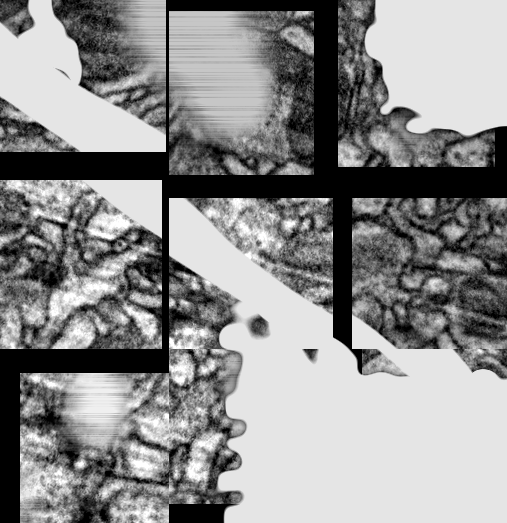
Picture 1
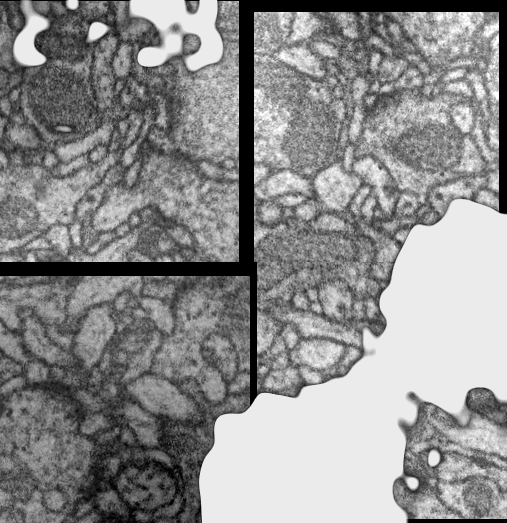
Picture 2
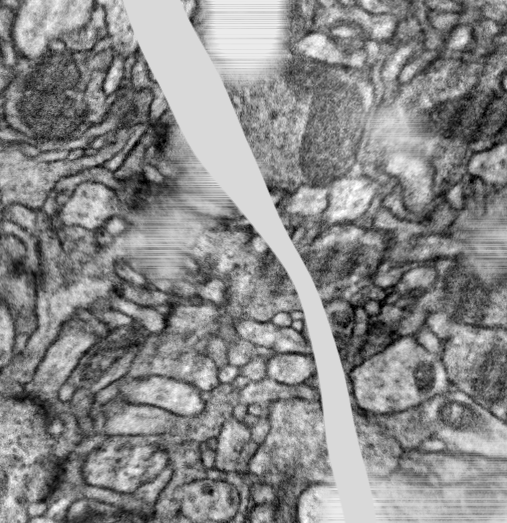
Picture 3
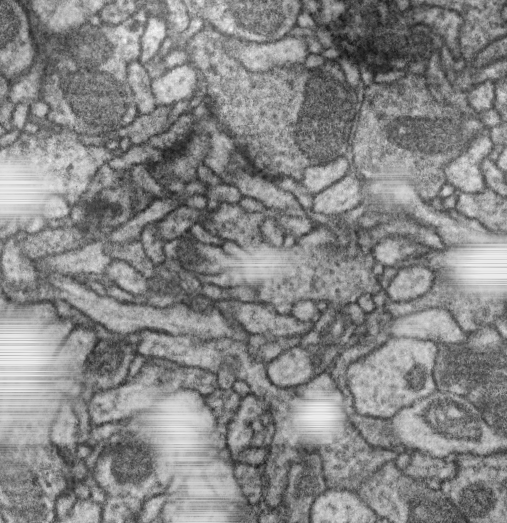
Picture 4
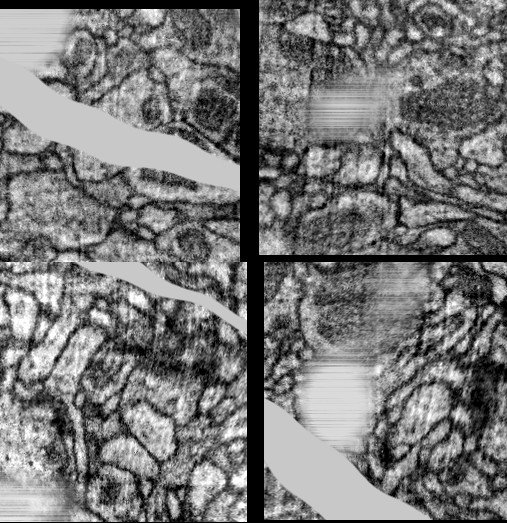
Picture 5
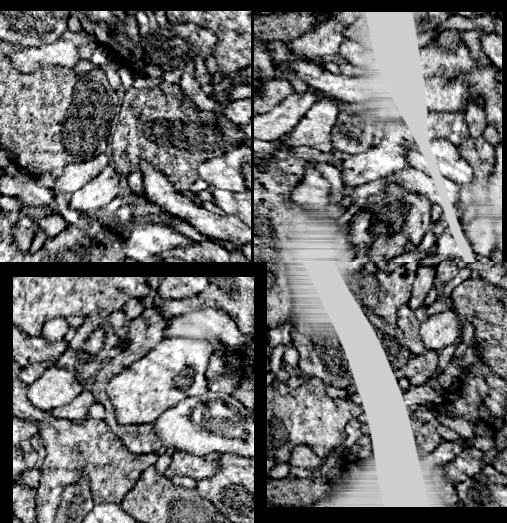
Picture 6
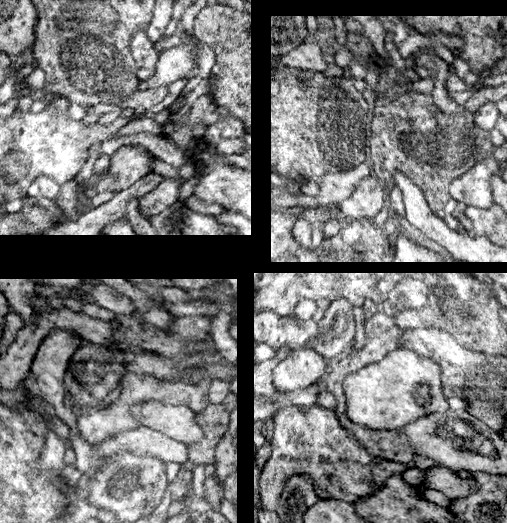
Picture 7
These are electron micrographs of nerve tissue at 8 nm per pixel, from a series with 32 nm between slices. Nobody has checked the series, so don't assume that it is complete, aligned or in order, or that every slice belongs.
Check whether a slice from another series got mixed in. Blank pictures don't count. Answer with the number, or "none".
none

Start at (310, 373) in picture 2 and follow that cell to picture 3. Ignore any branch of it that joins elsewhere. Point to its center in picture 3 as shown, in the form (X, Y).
(307, 393)

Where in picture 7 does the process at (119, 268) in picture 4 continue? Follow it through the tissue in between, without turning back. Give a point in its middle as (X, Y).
(107, 298)

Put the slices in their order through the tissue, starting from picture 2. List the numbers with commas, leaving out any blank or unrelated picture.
2, 1, 3, 5, 7, 6, 4

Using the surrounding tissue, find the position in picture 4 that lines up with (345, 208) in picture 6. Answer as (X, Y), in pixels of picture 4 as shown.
(91, 448)

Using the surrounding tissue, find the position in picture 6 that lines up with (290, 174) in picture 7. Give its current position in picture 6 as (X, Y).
(27, 166)

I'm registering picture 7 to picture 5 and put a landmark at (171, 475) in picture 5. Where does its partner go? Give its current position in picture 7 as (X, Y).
(196, 454)

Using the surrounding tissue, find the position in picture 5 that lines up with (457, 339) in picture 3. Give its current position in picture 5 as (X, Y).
(181, 76)

